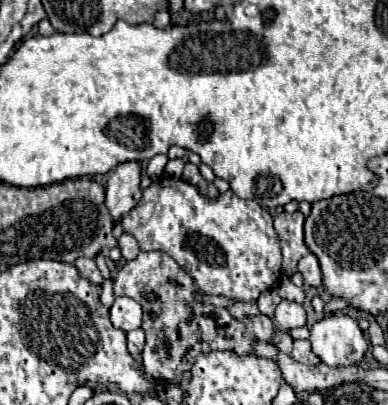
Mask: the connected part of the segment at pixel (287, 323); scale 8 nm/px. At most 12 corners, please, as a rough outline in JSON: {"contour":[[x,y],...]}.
{"contour":[[293,301],[275,309],[275,325],[293,329],[305,325],[305,309]]}

